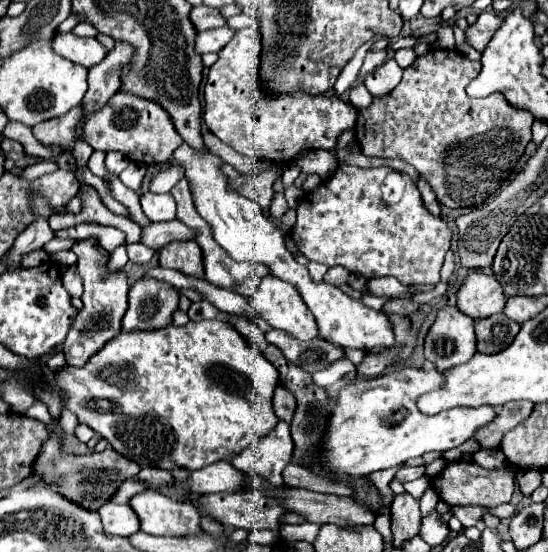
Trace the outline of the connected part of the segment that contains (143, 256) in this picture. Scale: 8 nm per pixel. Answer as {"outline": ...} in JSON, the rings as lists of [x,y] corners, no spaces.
{"outline":[[[127,244],[127,254],[129,254],[129,260],[131,262],[137,262],[137,264],[147,264],[151,258],[153,258],[153,254],[155,254],[155,250],[153,248],[149,248],[149,246],[145,246],[145,244]]]}

